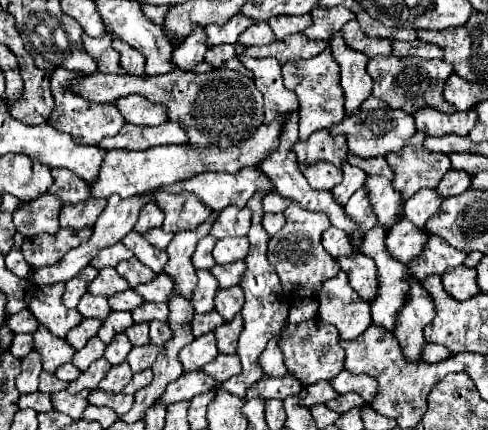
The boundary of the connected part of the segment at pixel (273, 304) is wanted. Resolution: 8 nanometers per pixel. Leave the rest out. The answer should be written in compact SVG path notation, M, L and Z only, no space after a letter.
M255 192L249 202L247 202L247 208L251 210L251 228L249 228L249 254L245 258L247 262L247 272L241 280L241 288L245 292L245 306L241 310L243 314L243 320L245 320L245 328L239 336L239 346L237 346L237 356L241 358L241 374L239 376L233 376L229 378L227 382L221 382L221 388L233 396L239 396L241 400L245 400L245 392L249 386L253 386L257 380L263 378L261 374L261 366L257 366L257 358L261 354L261 350L265 350L269 338L273 338L273 334L279 334L283 324L287 322L287 316L289 316L289 300L285 300L283 296L283 290L281 290L281 280L277 278L277 272L273 270L273 266L267 262L267 242L269 242L269 234L263 230L263 206L261 206L261 200L263 200L265 192Z

